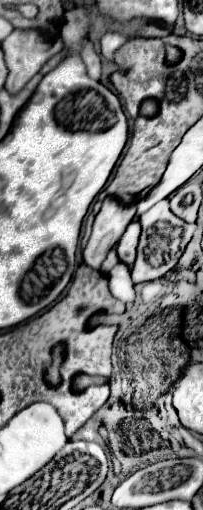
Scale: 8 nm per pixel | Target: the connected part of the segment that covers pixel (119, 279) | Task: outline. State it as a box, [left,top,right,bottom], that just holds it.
[108,262,134,306]

